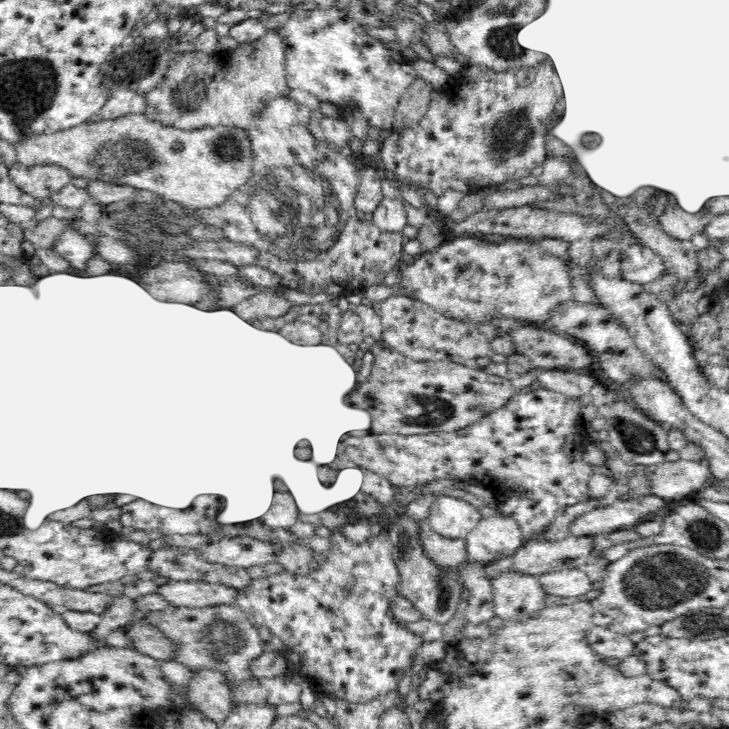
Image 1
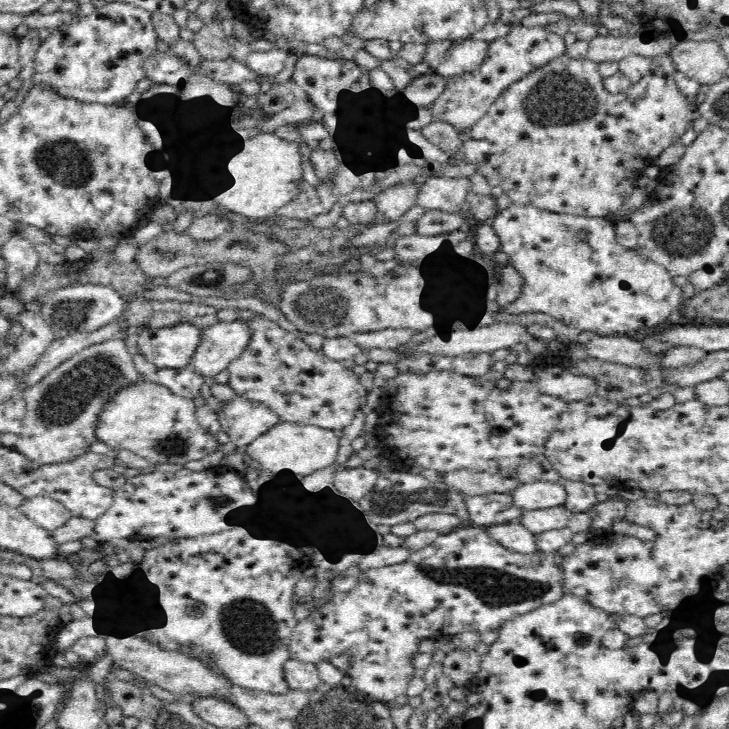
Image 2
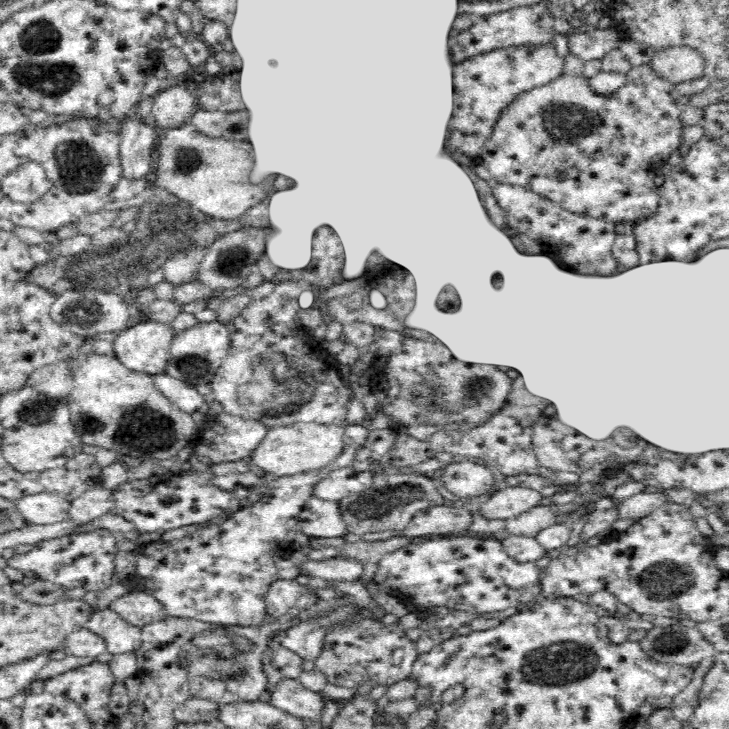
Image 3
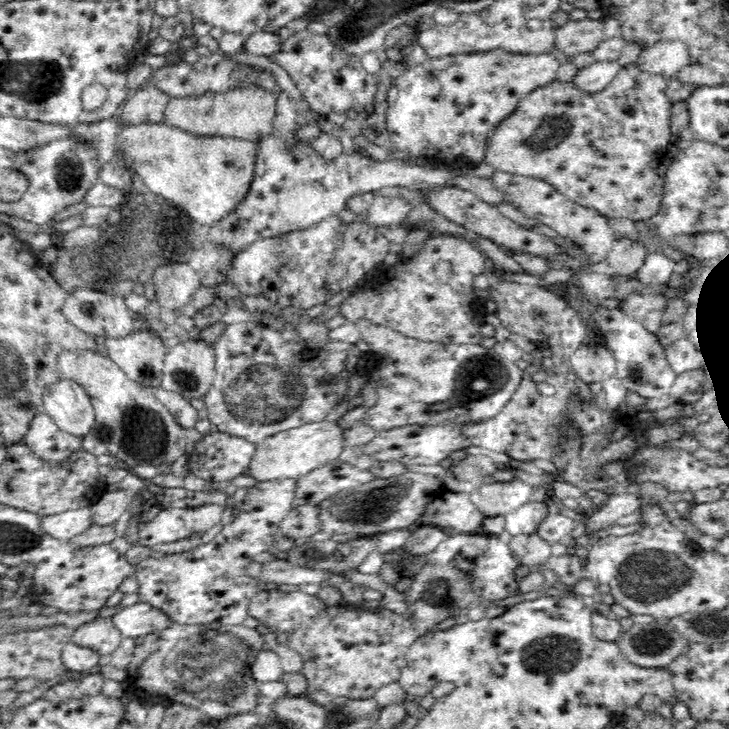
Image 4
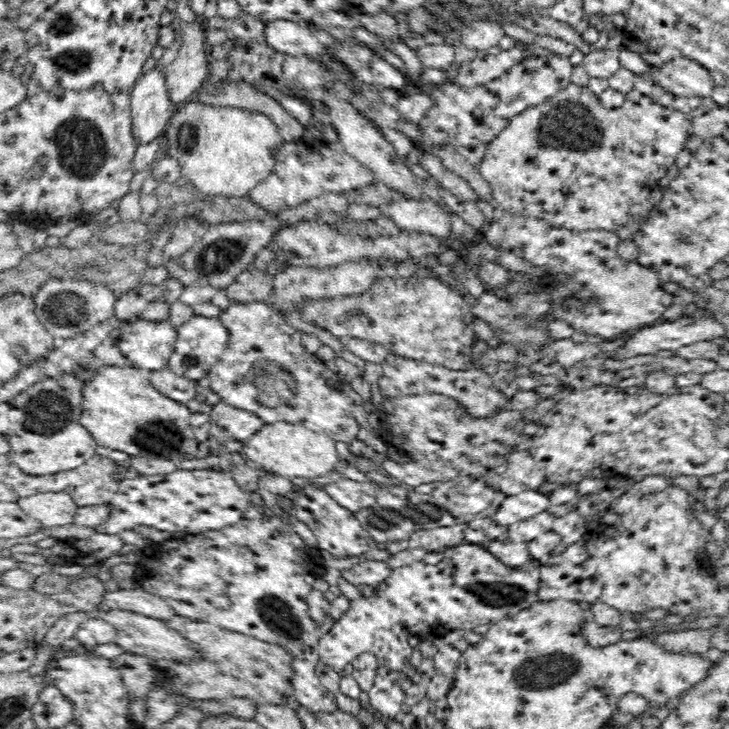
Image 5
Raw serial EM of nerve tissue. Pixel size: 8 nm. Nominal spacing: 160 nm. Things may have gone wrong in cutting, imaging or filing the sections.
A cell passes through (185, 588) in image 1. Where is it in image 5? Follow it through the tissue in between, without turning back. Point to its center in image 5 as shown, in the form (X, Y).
(139, 601)

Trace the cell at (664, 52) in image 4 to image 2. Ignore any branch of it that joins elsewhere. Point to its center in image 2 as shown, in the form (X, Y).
(705, 62)

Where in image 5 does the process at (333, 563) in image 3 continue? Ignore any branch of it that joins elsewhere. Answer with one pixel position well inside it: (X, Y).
(371, 573)

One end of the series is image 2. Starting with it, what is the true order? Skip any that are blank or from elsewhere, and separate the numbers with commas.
2, 5, 3, 4, 1

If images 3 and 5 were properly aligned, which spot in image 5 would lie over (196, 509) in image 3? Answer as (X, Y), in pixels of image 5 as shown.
(205, 507)

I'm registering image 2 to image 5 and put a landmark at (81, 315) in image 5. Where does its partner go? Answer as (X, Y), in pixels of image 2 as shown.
(93, 318)

